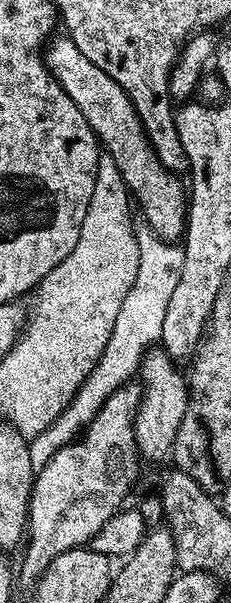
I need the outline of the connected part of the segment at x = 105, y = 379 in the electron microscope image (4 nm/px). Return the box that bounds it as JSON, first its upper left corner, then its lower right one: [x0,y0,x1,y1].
[29,227,183,471]

